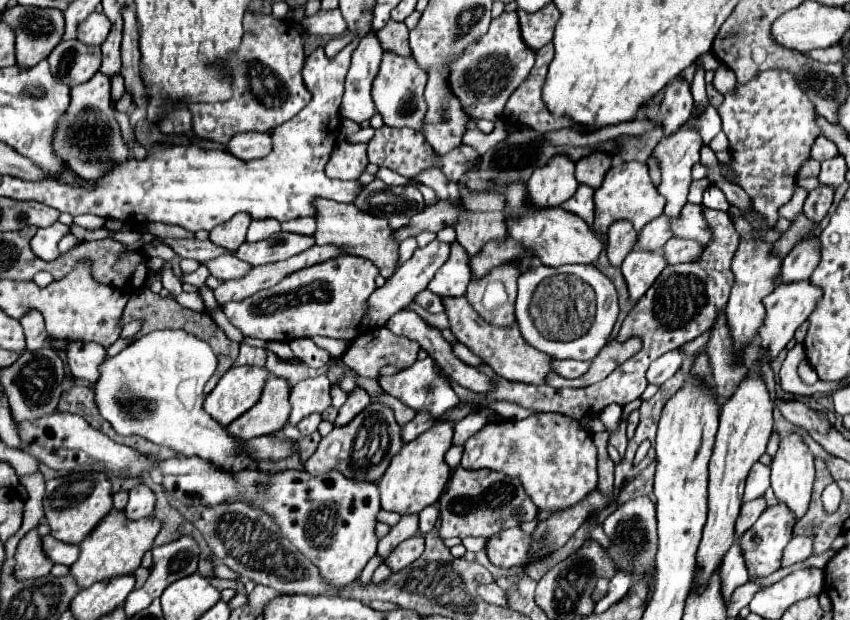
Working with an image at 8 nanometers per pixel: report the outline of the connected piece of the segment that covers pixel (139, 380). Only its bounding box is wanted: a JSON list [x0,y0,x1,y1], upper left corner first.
[64,330,250,470]

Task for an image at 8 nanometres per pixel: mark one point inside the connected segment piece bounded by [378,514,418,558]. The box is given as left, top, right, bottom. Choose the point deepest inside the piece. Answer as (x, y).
(408, 526)

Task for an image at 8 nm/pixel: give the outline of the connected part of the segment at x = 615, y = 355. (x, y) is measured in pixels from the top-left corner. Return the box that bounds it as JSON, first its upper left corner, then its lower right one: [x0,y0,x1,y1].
[546,336,642,388]

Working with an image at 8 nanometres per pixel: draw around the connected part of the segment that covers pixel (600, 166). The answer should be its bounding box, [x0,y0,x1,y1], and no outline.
[576,150,612,188]

